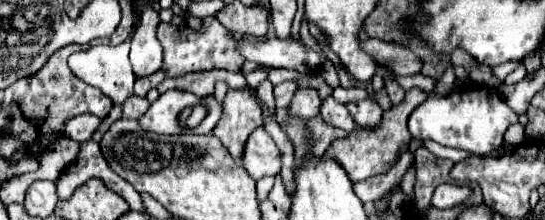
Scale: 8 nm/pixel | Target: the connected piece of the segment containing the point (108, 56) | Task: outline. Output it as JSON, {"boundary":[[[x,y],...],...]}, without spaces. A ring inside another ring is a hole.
{"boundary":[[[125,39],[125,43],[117,45],[117,47],[105,47],[105,45],[99,45],[99,47],[91,47],[87,51],[79,51],[79,53],[73,53],[69,57],[69,67],[73,71],[73,75],[77,75],[79,79],[83,79],[85,83],[101,89],[107,97],[111,97],[113,101],[113,109],[111,113],[103,120],[103,123],[99,126],[99,129],[93,134],[92,141],[99,143],[101,137],[109,129],[113,121],[121,119],[123,115],[123,101],[127,97],[133,95],[133,83],[135,83],[135,75],[131,71],[131,63],[129,63],[129,45],[131,45],[131,39]]]}

